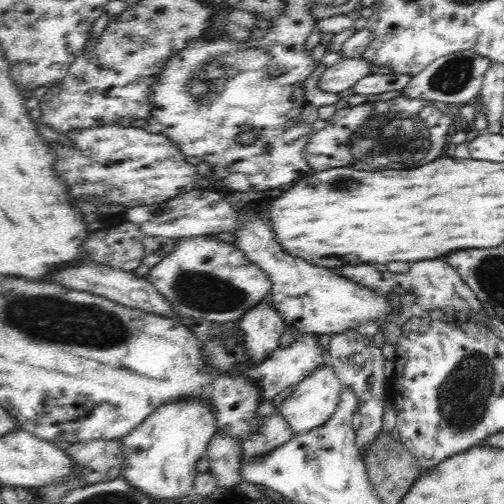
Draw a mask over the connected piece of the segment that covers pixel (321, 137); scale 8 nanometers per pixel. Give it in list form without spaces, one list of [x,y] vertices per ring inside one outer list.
[[[404,94],[389,100],[366,100],[358,106],[337,110],[336,114],[326,121],[325,128],[313,131],[302,153],[310,168],[314,168],[312,172],[336,167],[358,168],[358,170],[368,170],[368,172],[378,172],[382,168],[386,170],[420,168],[422,164],[434,162],[436,158],[442,156],[448,136],[453,134],[454,121],[435,108],[431,101],[413,99]]]

